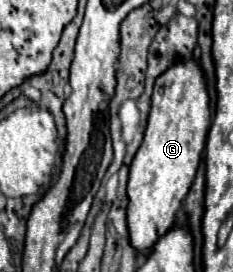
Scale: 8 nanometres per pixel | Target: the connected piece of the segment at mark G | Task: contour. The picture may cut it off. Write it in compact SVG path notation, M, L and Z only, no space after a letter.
M193 60L175 62L161 74L155 80L151 102L145 138L131 162L127 182L129 240L141 256L149 256L155 242L173 228L199 168L211 124L205 78Z

